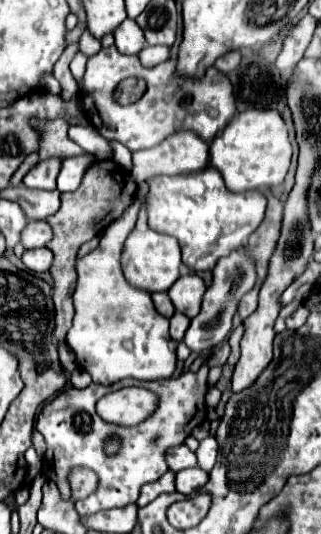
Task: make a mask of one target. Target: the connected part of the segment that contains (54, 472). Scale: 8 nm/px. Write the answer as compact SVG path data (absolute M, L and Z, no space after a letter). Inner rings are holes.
M201 366L197 372L183 372L181 376L169 380L155 380L155 382L121 380L113 386L89 384L87 388L81 390L69 388L61 392L55 400L43 406L35 424L35 428L43 434L47 444L47 452L43 456L43 476L57 484L63 500L69 500L71 498L67 482L69 470L75 466L87 466L97 472L99 476L97 492L85 500L75 502L75 510L79 514L95 514L99 510L119 508L137 502L139 488L147 482L159 480L161 474L169 470L165 462L165 450L183 444L183 440L191 434L191 430L205 420L205 392L209 388L207 372L209 368ZM123 386L145 386L157 392L159 396L159 408L155 410L155 414L131 428L103 422L95 412L95 404L101 396L119 390ZM111 436L117 436L121 440L121 452L115 454L105 452L105 444Z

